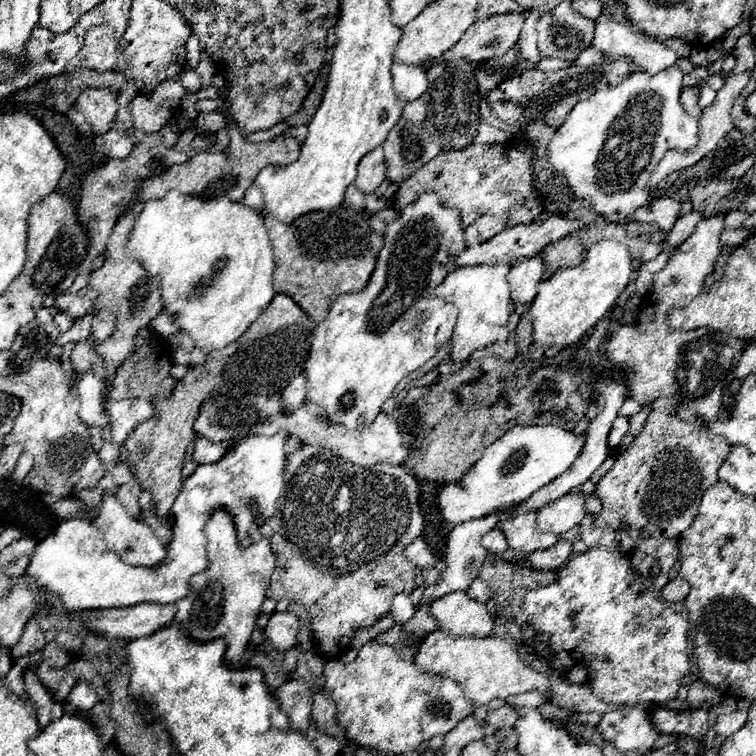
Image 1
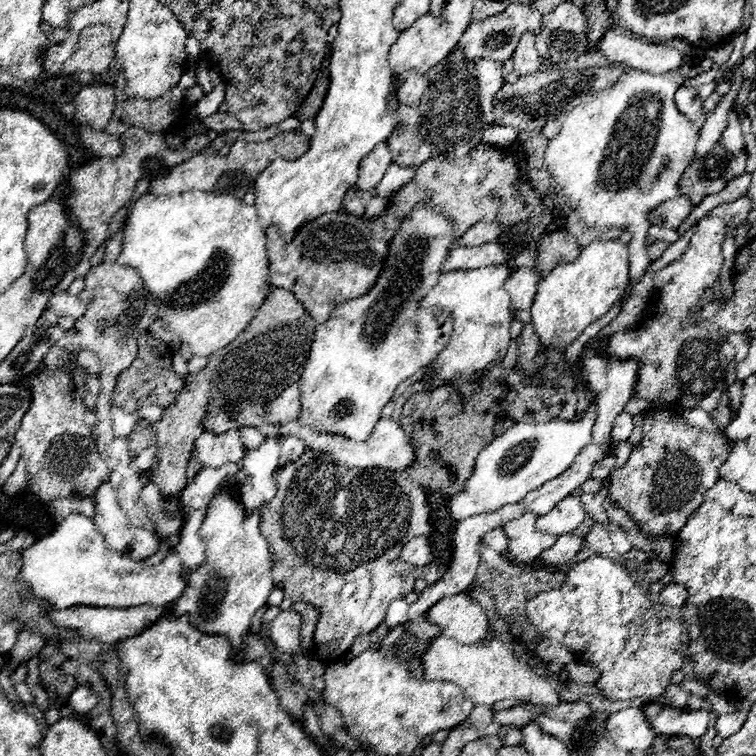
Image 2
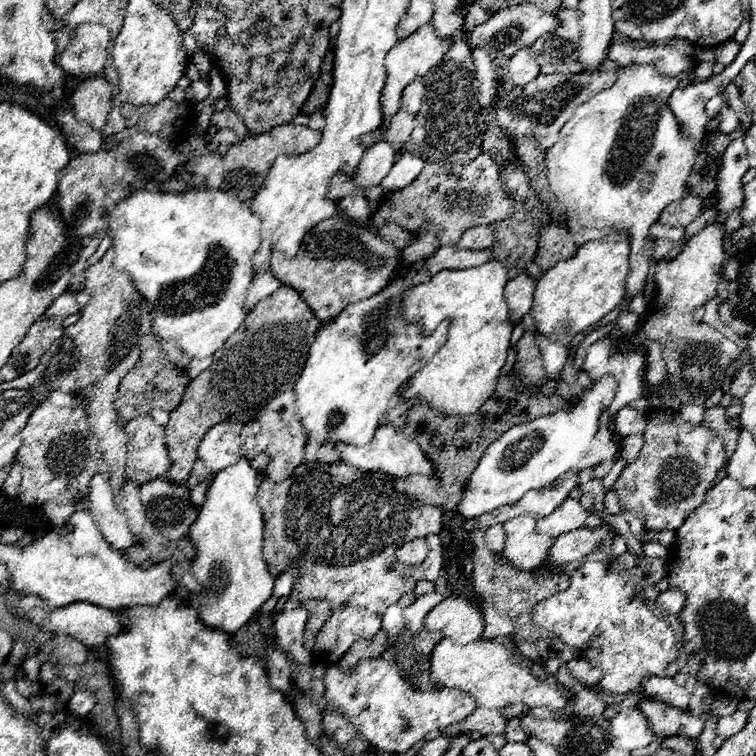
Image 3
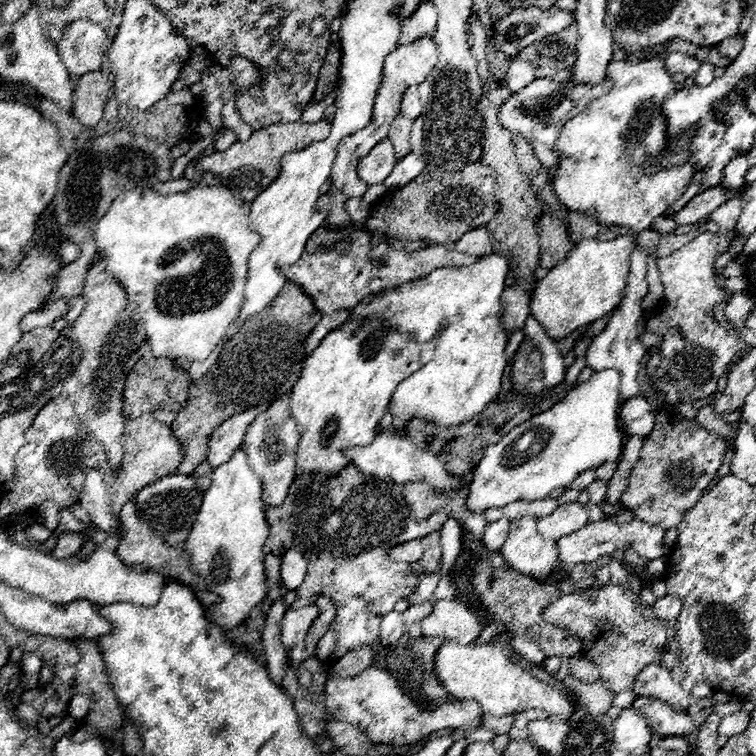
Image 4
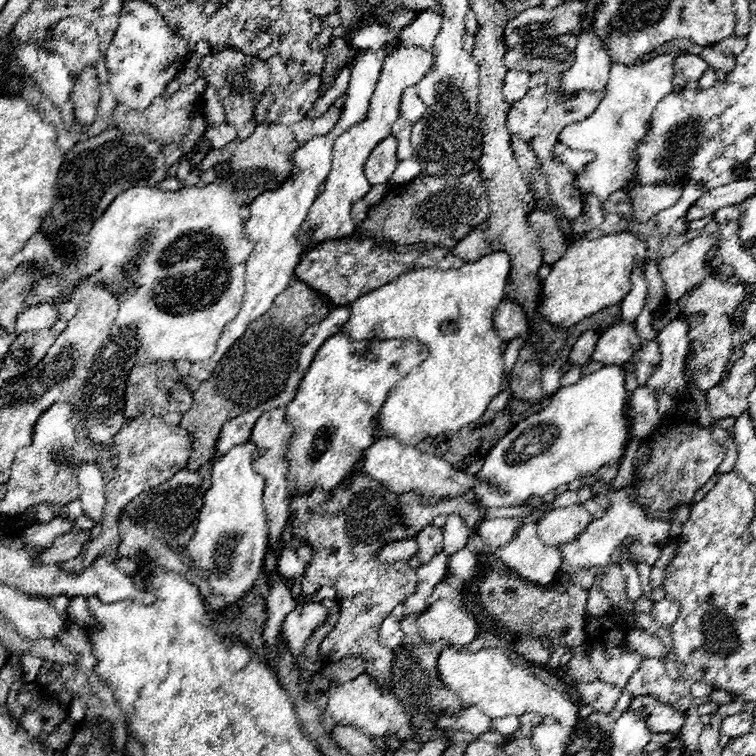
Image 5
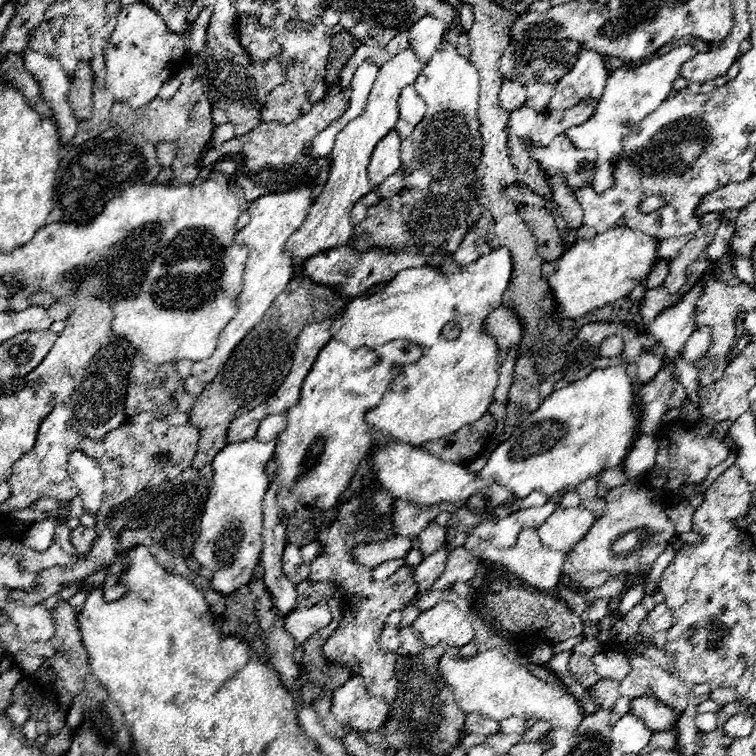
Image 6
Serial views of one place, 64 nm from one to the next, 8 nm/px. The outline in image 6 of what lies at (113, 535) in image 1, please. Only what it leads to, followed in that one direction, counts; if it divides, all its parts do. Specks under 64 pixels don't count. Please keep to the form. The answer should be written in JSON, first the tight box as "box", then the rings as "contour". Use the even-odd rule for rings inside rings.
{"box":[68,450,104,514],"contour":[[[76,450],[68,458],[68,472],[78,488],[78,496],[82,498],[84,508],[96,514],[104,494],[104,474],[100,466],[82,450]]]}

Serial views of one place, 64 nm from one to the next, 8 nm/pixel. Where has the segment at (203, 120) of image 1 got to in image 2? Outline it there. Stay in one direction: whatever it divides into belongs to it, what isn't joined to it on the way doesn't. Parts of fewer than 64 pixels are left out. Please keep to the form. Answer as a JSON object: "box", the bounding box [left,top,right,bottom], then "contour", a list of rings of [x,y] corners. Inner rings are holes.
{"box":[202,112,242,132],"contour":[[[216,112],[216,114],[212,114],[212,116],[208,116],[208,118],[204,118],[204,122],[202,122],[206,128],[210,128],[210,130],[214,130],[214,132],[226,132],[226,130],[242,130],[240,126],[240,120],[238,118],[234,118],[234,116],[230,116],[228,112]]]}

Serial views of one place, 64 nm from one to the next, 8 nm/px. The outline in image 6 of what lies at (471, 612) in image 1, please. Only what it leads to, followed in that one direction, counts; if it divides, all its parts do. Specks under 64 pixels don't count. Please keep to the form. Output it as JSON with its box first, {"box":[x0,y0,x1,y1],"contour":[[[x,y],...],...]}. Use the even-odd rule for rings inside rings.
{"box":[412,582,482,648],"contour":[[[468,582],[465,583],[469,586],[465,593],[456,593],[453,600],[440,601],[414,620],[412,628],[426,646],[446,642],[452,648],[462,648],[474,638],[470,607],[473,605],[473,595],[482,588],[472,588]]]}

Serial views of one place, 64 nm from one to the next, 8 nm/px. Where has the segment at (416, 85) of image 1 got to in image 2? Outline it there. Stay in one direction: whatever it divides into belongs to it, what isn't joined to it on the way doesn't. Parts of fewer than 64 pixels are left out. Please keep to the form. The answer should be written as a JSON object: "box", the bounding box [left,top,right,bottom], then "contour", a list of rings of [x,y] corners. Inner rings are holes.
{"box":[398,72,428,106],"contour":[[[406,72],[404,76],[404,84],[398,90],[398,100],[402,106],[418,106],[428,82],[422,74],[416,72]]]}

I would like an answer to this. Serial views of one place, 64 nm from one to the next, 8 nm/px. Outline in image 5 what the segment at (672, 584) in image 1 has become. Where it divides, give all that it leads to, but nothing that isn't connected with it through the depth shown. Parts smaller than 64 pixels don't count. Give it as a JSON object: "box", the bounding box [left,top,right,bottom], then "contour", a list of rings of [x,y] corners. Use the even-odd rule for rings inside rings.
{"box":[650,600,678,628],"contour":[[[660,600],[652,606],[652,612],[650,612],[656,620],[656,624],[662,628],[662,626],[672,626],[672,622],[678,618],[678,606],[670,600]]]}

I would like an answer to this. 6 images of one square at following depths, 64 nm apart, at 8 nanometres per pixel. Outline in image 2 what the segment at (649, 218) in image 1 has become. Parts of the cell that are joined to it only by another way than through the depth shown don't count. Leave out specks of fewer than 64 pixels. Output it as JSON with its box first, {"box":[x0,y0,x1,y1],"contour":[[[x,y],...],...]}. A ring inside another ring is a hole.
{"box":[650,196,694,228],"contour":[[[680,196],[676,200],[668,200],[658,210],[650,214],[650,222],[656,226],[666,226],[666,228],[678,228],[694,210],[694,204],[690,198]]]}

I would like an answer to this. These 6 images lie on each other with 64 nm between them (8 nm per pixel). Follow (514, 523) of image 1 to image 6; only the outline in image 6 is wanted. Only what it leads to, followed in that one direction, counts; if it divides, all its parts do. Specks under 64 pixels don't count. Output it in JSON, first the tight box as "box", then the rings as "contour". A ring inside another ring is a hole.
{"box":[500,528,566,592],"contour":[[[524,528],[518,536],[516,546],[502,552],[500,564],[506,566],[522,582],[544,592],[556,588],[562,576],[564,558],[566,554],[542,546],[536,530]]]}

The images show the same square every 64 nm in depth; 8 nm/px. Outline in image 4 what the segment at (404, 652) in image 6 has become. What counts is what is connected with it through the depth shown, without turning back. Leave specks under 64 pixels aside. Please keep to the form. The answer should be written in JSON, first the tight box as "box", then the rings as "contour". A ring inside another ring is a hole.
{"box":[402,600,432,638],"contour":[[[428,600],[426,604],[422,604],[422,606],[412,606],[412,608],[408,608],[404,614],[402,614],[402,620],[404,620],[404,628],[406,628],[406,634],[408,636],[412,636],[412,638],[418,638],[418,636],[422,636],[422,632],[420,632],[420,620],[424,618],[424,616],[428,616],[430,612],[432,612],[432,600]]]}

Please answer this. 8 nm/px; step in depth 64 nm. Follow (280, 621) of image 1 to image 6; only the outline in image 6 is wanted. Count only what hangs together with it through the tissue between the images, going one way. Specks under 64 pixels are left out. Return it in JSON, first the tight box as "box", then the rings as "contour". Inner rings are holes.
{"box":[286,604,332,644],"contour":[[[316,604],[308,610],[294,610],[286,616],[286,632],[296,640],[296,644],[302,644],[306,638],[310,638],[314,632],[326,628],[332,620],[330,608],[324,604]]]}

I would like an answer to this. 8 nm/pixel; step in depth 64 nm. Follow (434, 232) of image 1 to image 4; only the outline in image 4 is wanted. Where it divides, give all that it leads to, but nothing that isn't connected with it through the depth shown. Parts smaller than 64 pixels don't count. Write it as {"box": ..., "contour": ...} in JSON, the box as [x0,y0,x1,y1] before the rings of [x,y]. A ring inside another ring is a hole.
{"box":[290,312,434,478],"contour":[[[350,312],[350,318],[326,334],[314,348],[304,364],[302,376],[292,388],[290,412],[302,432],[294,474],[322,472],[326,478],[338,476],[350,462],[340,452],[352,446],[372,444],[394,388],[422,368],[422,364],[430,362],[432,354],[434,340],[416,342],[410,334],[388,332],[380,320],[360,326]]]}

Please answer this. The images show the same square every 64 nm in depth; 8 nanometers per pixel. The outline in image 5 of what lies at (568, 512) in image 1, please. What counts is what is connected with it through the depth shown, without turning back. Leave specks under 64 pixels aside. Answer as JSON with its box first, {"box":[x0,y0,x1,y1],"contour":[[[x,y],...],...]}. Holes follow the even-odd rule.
{"box":[538,504,592,548],"contour":[[[574,504],[568,508],[554,508],[538,522],[538,536],[544,544],[560,548],[578,536],[578,532],[586,530],[592,522],[592,514],[582,506]]]}

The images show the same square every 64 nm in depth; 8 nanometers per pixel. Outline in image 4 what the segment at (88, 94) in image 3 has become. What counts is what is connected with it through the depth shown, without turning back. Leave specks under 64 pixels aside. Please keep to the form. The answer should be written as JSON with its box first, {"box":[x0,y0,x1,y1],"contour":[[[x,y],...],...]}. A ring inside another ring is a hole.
{"box":[72,72,108,126],"contour":[[[102,72],[82,74],[72,94],[72,114],[80,124],[96,126],[102,118],[104,102],[108,98],[108,78]]]}

